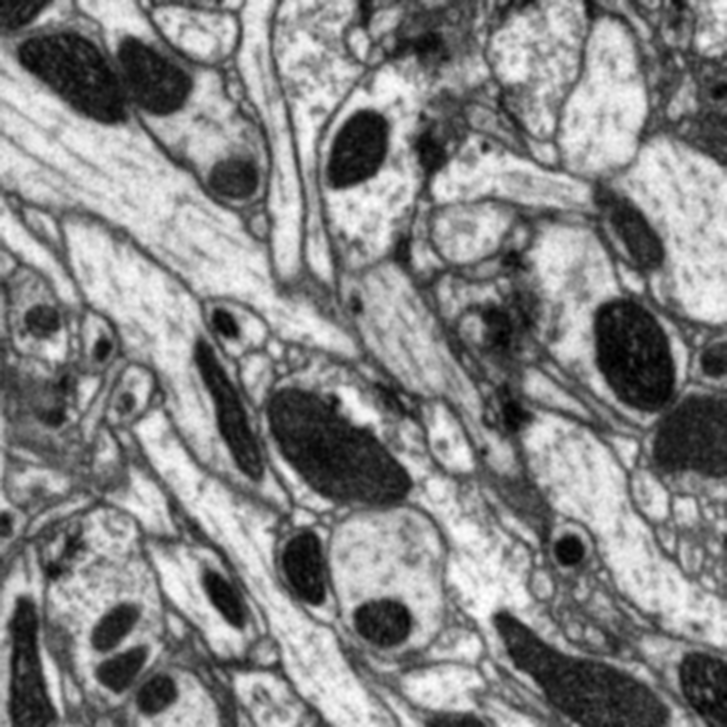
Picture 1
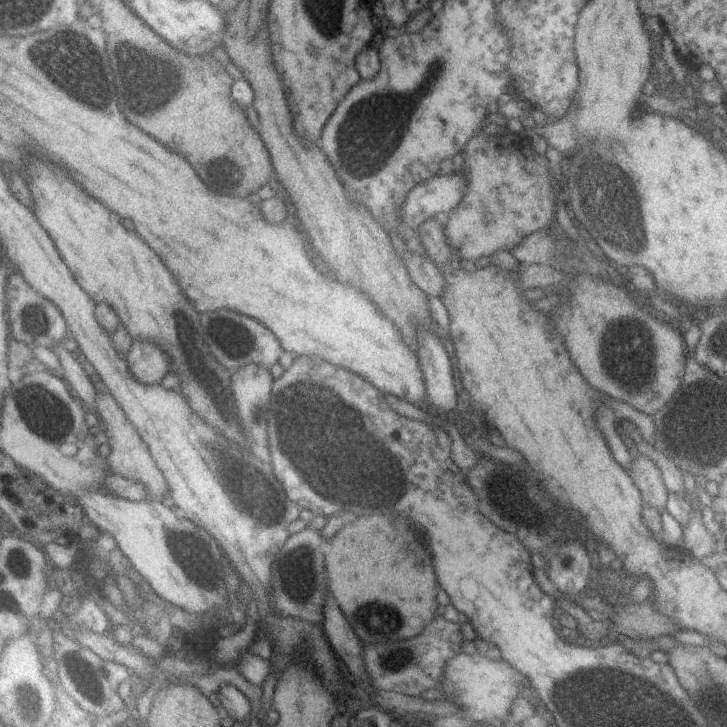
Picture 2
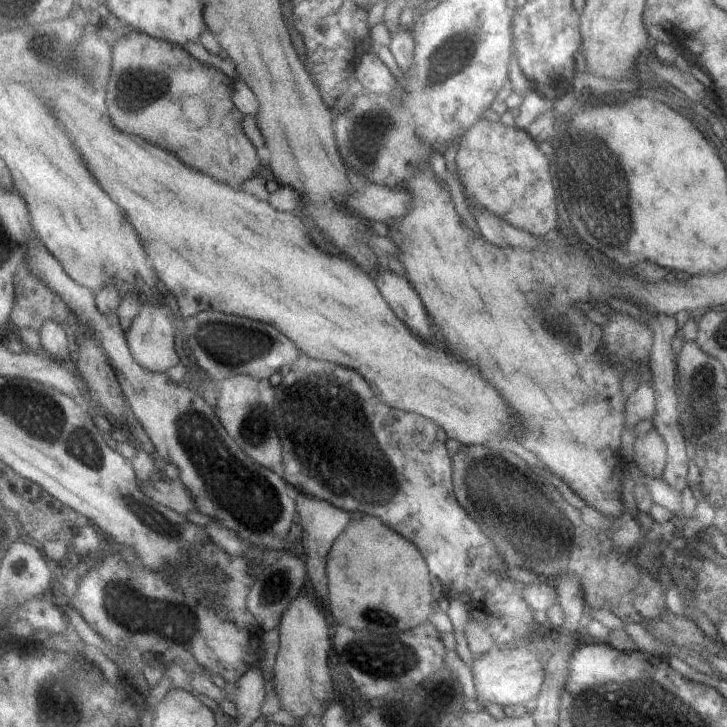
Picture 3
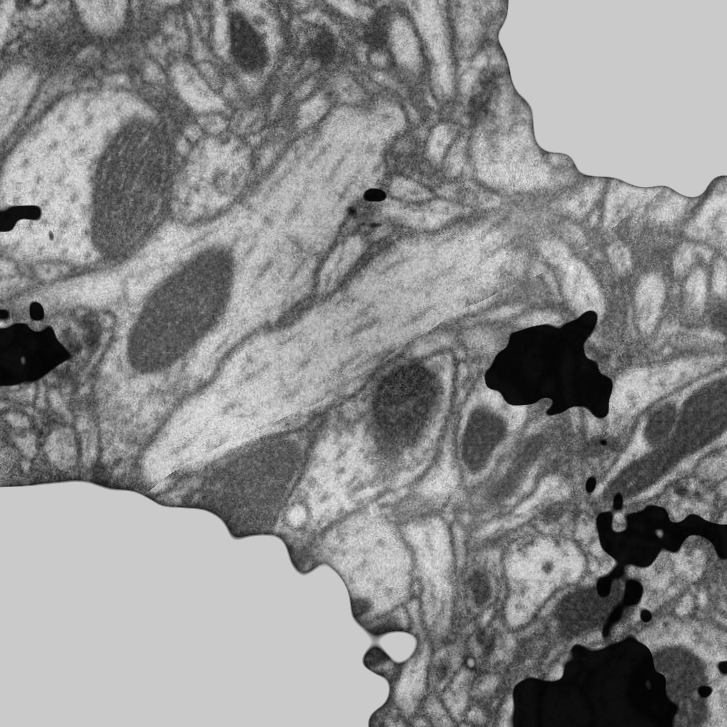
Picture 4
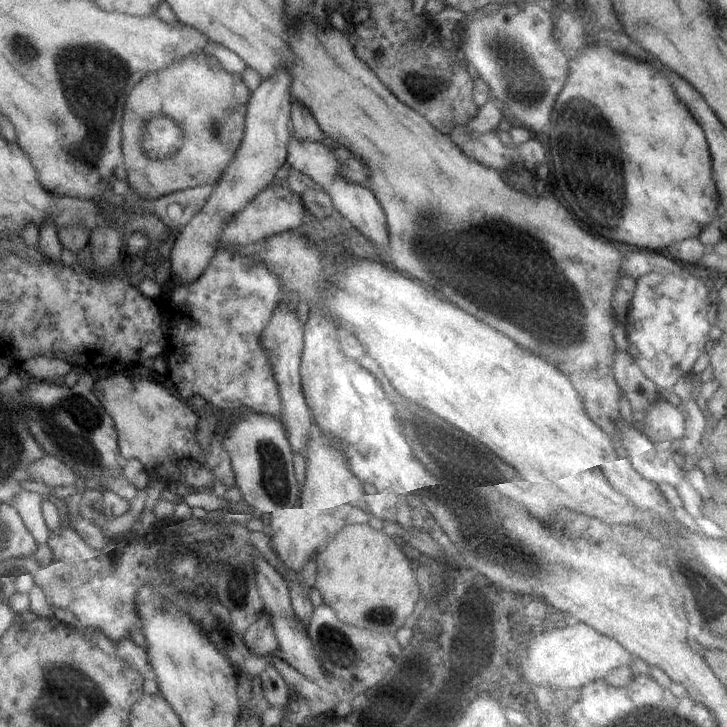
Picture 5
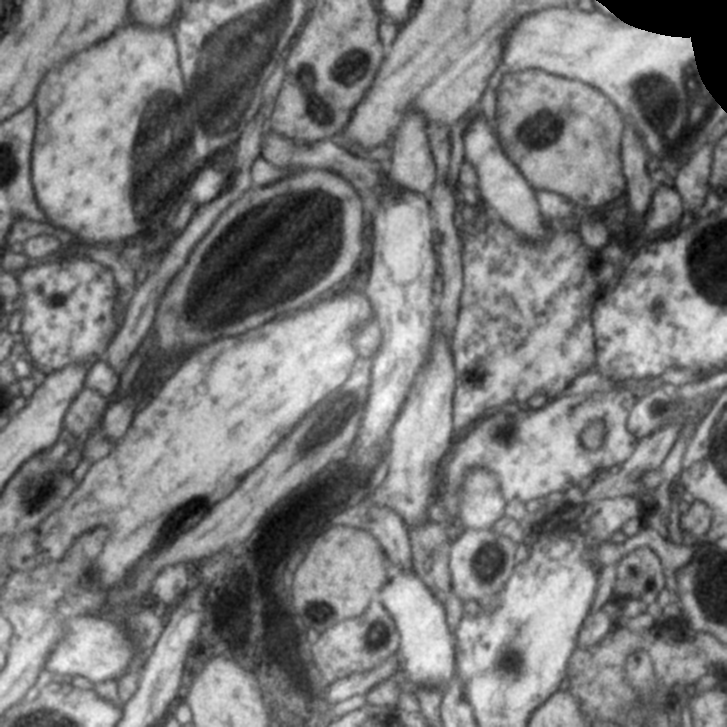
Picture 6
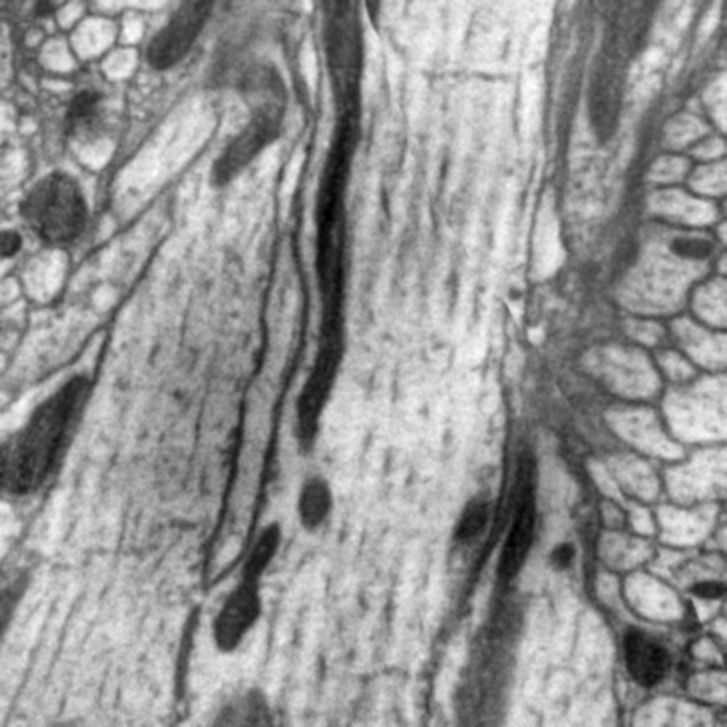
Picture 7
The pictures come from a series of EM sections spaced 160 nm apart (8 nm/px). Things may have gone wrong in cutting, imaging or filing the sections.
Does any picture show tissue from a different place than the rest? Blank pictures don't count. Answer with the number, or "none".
7

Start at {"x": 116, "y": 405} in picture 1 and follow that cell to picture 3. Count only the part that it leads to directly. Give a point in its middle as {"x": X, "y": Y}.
{"x": 150, "y": 340}

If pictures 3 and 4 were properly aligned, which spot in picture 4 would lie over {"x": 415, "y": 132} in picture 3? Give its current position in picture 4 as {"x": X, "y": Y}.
{"x": 298, "y": 140}

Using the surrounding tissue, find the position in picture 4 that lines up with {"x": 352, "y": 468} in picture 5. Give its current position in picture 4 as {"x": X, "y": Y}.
{"x": 402, "y": 463}

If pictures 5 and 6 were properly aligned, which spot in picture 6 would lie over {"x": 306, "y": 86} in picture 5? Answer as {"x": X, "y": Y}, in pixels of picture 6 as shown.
{"x": 435, "y": 89}

